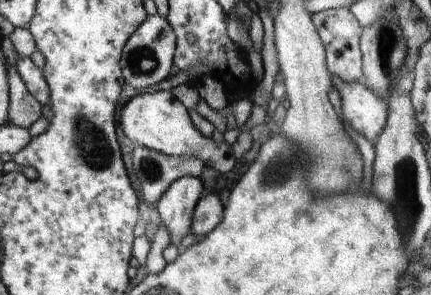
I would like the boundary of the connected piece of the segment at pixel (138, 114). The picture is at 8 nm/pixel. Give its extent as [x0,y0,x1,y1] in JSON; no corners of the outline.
[120,90,236,175]

